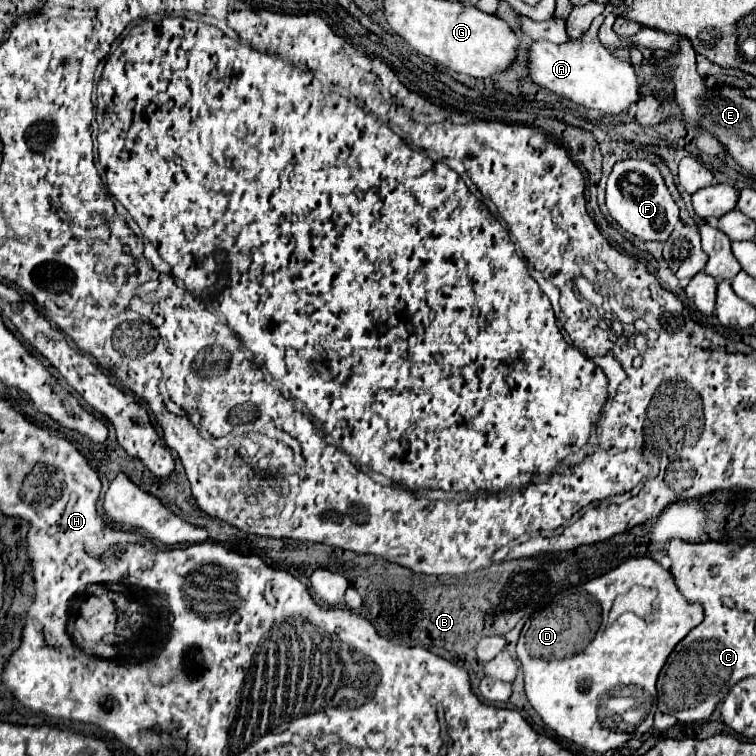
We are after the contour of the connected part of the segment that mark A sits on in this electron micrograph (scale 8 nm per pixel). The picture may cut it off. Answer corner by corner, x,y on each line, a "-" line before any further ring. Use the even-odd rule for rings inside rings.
615,5
605,8
585,32
585,36
577,40
569,40
565,44
553,44
547,40
535,40
527,50
527,70
529,80
543,90
549,90
557,96
569,98
579,106
595,108
607,114
625,112
639,98
639,80
629,62
619,60
607,48
597,42
597,30
607,14
613,13

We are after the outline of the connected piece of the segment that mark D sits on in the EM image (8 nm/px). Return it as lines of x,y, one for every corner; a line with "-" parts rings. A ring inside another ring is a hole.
651,558
625,560
621,566
609,570
609,574
603,574
601,578
593,578
585,584
563,590
553,606
541,610
533,620
523,626
515,652
523,668
527,700
543,718
543,722
559,736
601,754
611,748
619,748
627,744
635,732
645,734
653,728
653,714
657,708
655,682
659,670
663,668
667,656
677,646
677,642
683,640
691,628
701,624
701,620
701,604
689,604
679,594
669,570
663,570
-
631,586
657,590
657,598
653,600
653,612
647,618
637,618
635,624
607,626
607,614
615,596
629,592

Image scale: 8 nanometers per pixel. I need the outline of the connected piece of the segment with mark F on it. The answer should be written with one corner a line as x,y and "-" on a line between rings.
623,160
613,166
613,172
607,178
607,210
623,230
641,240
665,242
679,222
679,208
671,198
659,168
647,160

